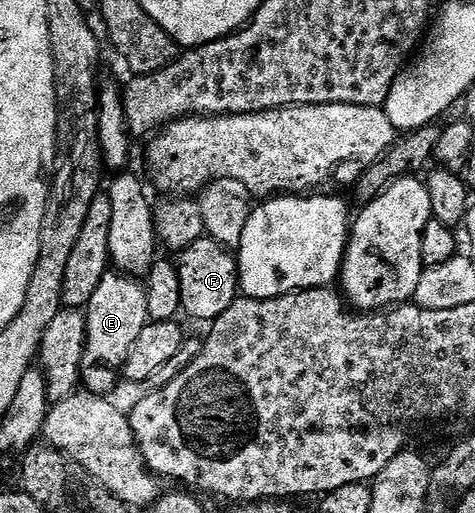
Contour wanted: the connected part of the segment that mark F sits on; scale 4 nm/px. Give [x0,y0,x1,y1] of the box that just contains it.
[177,238,240,322]

